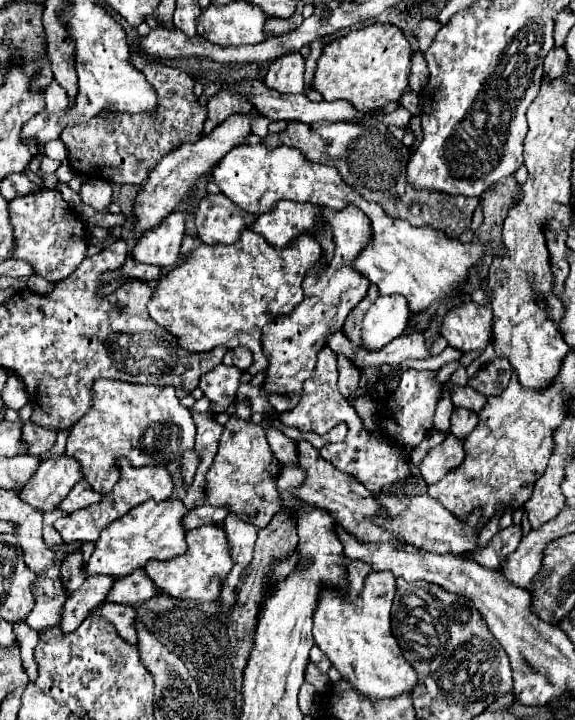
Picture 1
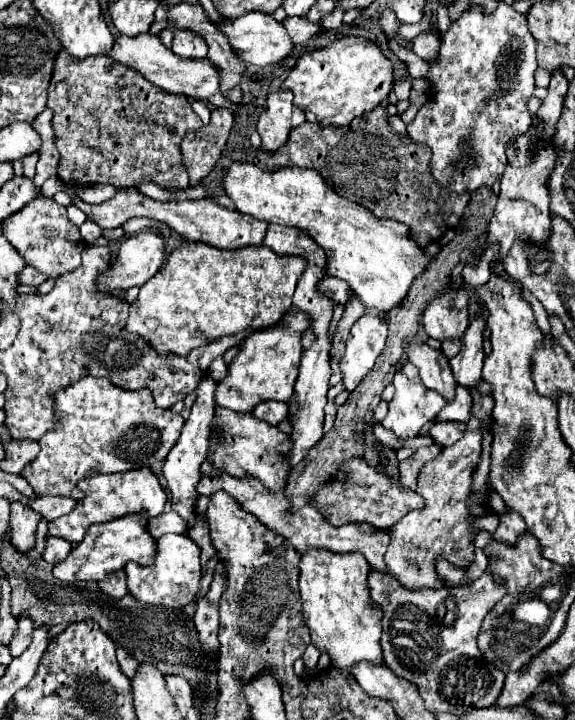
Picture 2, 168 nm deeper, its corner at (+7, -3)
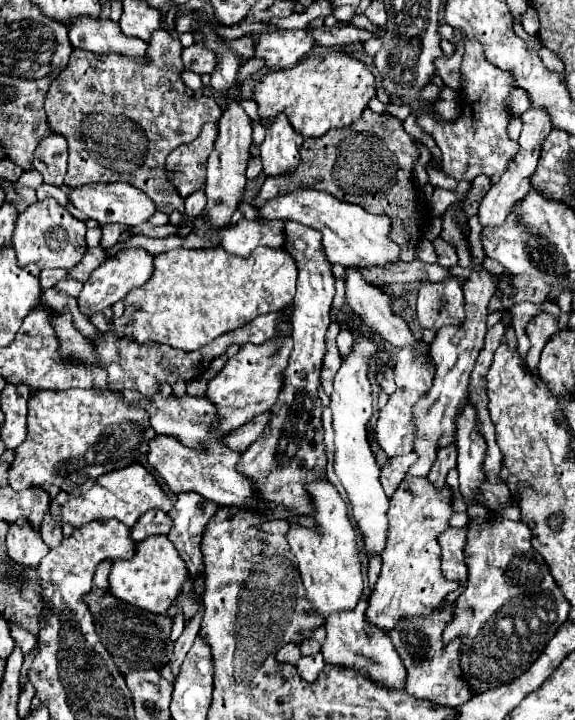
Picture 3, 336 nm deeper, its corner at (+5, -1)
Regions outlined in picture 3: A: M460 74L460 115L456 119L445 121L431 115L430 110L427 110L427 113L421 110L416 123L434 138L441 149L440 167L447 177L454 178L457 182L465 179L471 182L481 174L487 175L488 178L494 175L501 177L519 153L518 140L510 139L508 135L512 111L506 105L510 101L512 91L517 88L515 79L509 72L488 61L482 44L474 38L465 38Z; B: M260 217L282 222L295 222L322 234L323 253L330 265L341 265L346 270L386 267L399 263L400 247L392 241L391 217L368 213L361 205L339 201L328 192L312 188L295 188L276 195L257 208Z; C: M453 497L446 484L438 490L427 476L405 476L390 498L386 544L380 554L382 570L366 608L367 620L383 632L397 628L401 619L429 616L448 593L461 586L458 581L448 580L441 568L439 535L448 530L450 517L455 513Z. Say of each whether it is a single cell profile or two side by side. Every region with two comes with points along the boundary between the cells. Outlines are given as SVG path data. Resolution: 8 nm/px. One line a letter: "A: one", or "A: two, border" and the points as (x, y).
A: one
B: one
C: one

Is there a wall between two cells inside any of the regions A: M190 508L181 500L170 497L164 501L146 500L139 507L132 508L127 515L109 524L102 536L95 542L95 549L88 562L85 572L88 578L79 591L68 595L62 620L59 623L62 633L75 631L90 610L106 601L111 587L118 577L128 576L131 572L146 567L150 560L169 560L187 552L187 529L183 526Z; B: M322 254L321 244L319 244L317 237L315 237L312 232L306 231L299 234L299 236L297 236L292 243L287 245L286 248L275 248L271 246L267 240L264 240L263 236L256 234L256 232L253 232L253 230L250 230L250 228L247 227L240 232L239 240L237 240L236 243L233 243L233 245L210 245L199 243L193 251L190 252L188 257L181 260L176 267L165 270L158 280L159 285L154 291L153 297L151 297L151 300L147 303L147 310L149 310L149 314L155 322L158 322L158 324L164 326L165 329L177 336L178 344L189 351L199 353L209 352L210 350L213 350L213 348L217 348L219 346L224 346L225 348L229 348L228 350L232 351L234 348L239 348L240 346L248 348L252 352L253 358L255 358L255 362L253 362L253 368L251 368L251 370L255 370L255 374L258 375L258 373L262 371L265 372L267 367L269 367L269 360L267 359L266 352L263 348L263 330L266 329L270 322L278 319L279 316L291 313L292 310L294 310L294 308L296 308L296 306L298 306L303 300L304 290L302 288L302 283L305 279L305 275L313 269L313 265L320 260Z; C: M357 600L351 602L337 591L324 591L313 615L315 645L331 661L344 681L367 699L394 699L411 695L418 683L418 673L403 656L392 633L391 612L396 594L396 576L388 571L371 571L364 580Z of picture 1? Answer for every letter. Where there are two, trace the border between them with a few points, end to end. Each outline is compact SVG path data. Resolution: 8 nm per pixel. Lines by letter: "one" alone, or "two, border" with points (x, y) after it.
A: two, border (88, 576), (97, 573), (107, 573), (117, 577)
B: one
C: one

